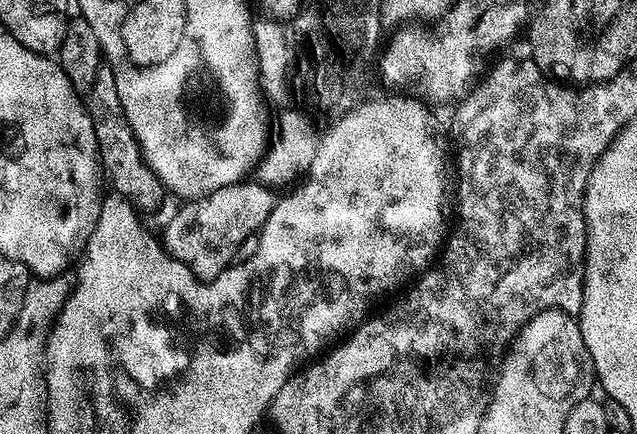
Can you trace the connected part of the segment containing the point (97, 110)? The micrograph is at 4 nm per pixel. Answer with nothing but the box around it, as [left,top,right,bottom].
[86,65,166,213]

